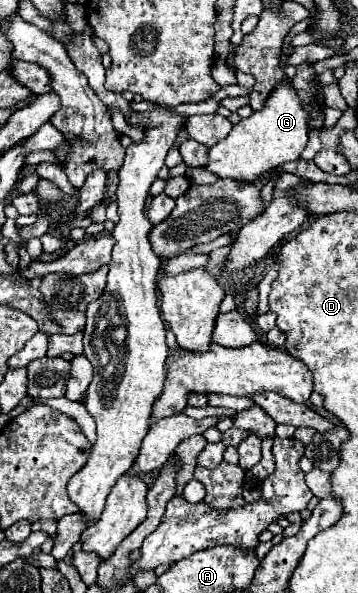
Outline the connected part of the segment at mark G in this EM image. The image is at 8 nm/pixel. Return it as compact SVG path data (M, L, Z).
M283 81L267 99L261 111L255 111L251 117L241 119L223 141L219 141L209 149L209 163L205 169L209 169L219 179L233 179L237 183L255 183L275 167L287 161L297 161L301 157L301 151L309 141L307 117L313 115L315 113L307 113L299 105L299 97L293 91L293 85L289 81Z

